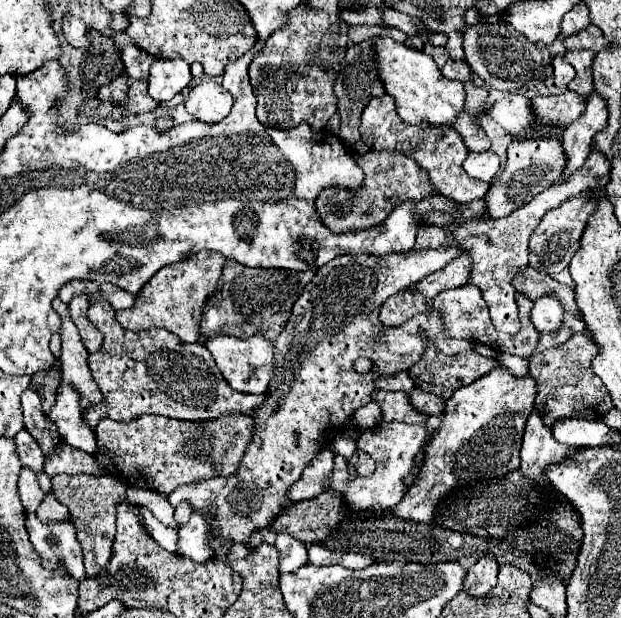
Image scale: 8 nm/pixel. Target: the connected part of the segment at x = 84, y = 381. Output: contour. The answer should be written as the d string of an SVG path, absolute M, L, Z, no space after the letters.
M54 299L54 311L62 319L62 327L60 327L60 335L62 335L62 355L60 355L62 379L78 391L80 411L84 415L90 407L104 403L104 395L100 393L96 381L92 379L92 373L88 367L88 351L82 345L78 329L74 327L74 323L70 319L68 307L60 299Z

